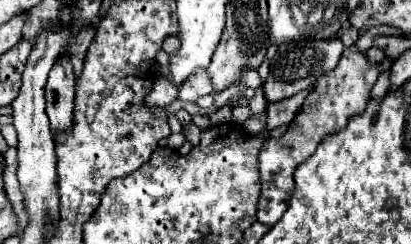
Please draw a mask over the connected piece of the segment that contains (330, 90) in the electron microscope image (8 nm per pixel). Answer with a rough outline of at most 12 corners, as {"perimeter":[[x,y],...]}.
{"perimeter":[[355,46],[281,138],[259,152],[257,220],[273,226],[293,172],[319,142],[365,112],[381,74]]}

